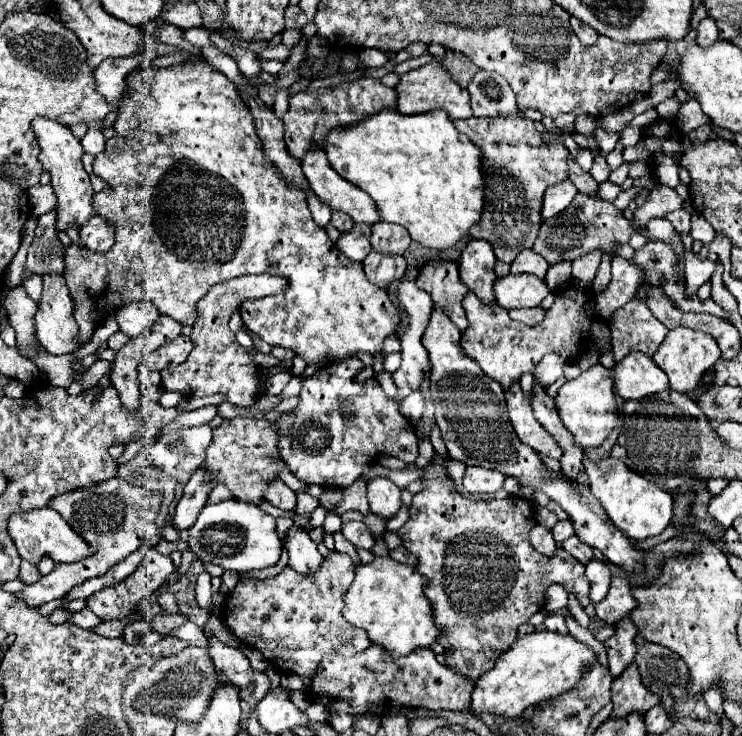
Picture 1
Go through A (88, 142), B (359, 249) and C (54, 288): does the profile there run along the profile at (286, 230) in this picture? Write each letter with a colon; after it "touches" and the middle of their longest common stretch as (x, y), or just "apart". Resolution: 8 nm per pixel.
A: touches (103, 150)
B: touches (345, 254)
C: touches (73, 309)

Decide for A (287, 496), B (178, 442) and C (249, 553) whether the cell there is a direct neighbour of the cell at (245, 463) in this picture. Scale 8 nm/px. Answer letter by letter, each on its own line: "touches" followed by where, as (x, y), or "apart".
A: touches (265, 486)
B: touches (207, 448)
C: touches (245, 501)

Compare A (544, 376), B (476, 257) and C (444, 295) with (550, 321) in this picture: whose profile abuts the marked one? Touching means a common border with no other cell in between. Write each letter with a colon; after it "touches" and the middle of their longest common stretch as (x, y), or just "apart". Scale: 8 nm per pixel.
A: touches (547, 354)
B: touches (479, 297)
C: touches (464, 311)

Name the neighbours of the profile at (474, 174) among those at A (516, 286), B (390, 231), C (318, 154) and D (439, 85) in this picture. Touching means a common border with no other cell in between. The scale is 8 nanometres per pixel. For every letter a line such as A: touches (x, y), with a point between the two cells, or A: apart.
A: apart
B: touches (399, 225)
C: touches (351, 182)
D: touches (426, 111)

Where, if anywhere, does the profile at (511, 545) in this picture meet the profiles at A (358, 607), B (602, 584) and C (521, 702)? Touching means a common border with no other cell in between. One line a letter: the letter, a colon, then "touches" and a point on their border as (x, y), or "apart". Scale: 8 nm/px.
A: touches (429, 602)
B: touches (588, 582)
C: touches (495, 658)

